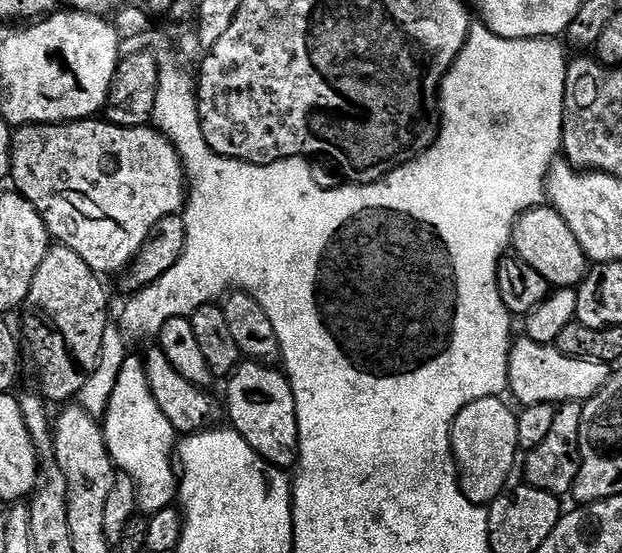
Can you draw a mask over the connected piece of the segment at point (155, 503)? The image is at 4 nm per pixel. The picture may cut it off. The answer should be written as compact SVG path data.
M126 356L119 379L115 379L115 391L111 391L111 403L103 415L103 428L109 458L137 484L140 512L152 515L172 506L179 497L179 473L175 468L175 446L179 437L167 415L159 411L159 403L155 403L149 373L140 356Z

